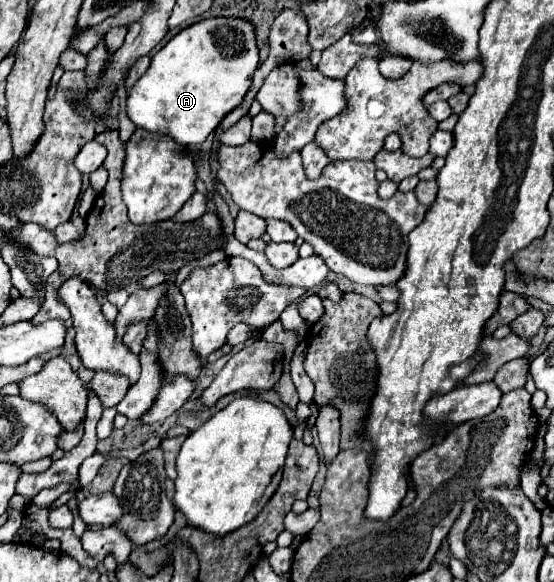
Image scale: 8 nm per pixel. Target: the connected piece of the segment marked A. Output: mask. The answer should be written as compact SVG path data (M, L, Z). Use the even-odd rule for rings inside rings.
M226 16L200 20L184 30L180 30L164 48L160 48L152 56L150 68L136 82L136 86L132 88L132 92L128 96L128 116L138 128L170 134L176 142L180 142L184 146L202 144L216 130L216 126L222 122L222 118L244 102L244 96L252 86L252 76L254 76L258 64L260 64L260 56L258 56L256 30L250 20L226 18ZM219 27L228 27L236 34L239 33L238 42L242 46L242 52L238 56L224 56L222 50L216 46L216 40L212 38L212 34Z

